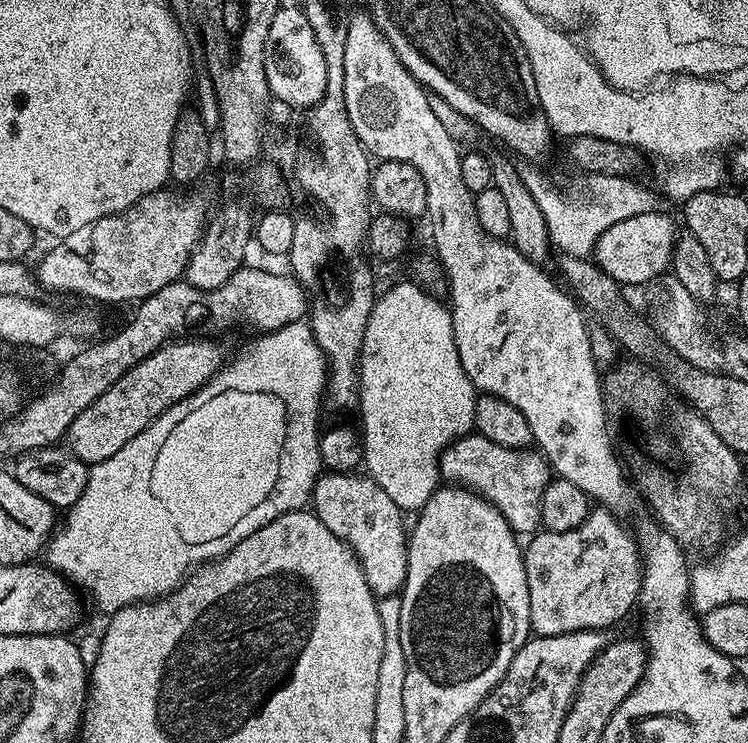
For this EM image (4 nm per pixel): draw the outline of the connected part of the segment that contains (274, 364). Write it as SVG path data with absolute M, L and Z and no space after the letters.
M264 335L256 338L256 341L254 341L237 360L231 360L232 359L229 359L216 375L211 376L208 383L202 385L193 396L187 396L182 402L170 406L149 428L142 430L142 434L130 438L130 442L126 442L126 446L122 446L122 450L118 450L118 454L110 454L110 458L91 465L88 481L86 482L86 490L82 494L82 498L78 498L78 502L74 507L67 509L65 516L68 517L66 517L65 520L63 517L62 523L53 531L46 545L46 557L48 556L48 560L46 559L47 567L51 568L53 572L59 572L61 576L71 581L73 585L79 586L81 589L84 587L85 590L92 595L93 602L96 603L105 614L117 612L117 610L124 608L127 604L138 604L168 595L168 593L173 592L174 589L179 588L180 585L184 583L186 577L193 571L194 566L207 564L213 560L219 560L221 556L227 556L234 546L238 546L238 542L242 542L247 536L254 534L254 530L258 530L262 526L274 522L274 518L278 518L282 514L301 511L301 509L311 501L312 488L316 485L316 479L322 475L320 440L312 440L312 416L322 416L320 400L325 399L326 396L326 392L320 388L320 360L288 360L288 352L272 352L272 340L268 340Z

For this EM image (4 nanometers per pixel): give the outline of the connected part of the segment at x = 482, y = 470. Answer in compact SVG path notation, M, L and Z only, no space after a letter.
M479 434L456 440L440 455L440 475L449 485L466 488L489 500L517 534L532 534L541 527L542 494L554 478L548 461L539 451L498 446L498 442L490 442L490 438Z

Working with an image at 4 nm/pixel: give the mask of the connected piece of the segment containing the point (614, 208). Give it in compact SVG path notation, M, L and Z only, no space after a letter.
M536 166L521 169L522 180L532 198L538 204L546 220L553 247L563 255L589 257L594 251L597 240L606 230L626 218L639 214L658 212L671 213L673 201L656 191L634 182L633 177L614 175L594 175L587 173L582 185L572 190L556 188L555 184Z

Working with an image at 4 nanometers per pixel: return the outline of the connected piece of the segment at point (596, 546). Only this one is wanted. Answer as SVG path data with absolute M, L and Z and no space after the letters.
M596 506L588 513L588 519L584 520L574 530L565 532L549 532L540 530L531 537L532 540L523 549L524 569L526 570L526 582L530 590L530 622L532 623L532 632L537 636L557 636L558 634L570 634L571 632L581 632L582 630L611 629L611 624L616 624L632 607L637 607L640 598L640 578L642 575L642 557L640 555L640 546L635 535L632 536L619 524L617 513L608 511L603 506Z

